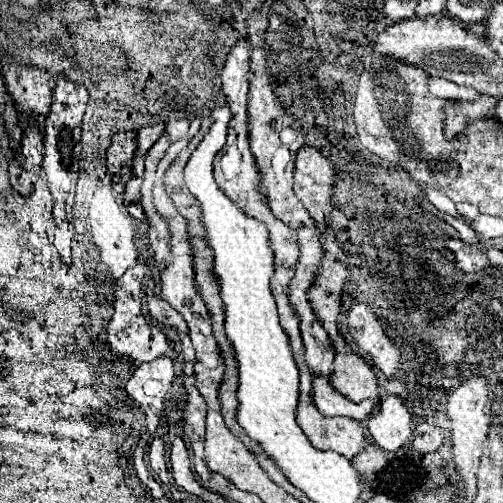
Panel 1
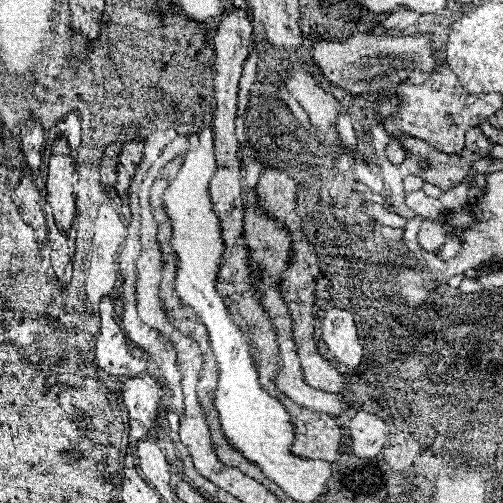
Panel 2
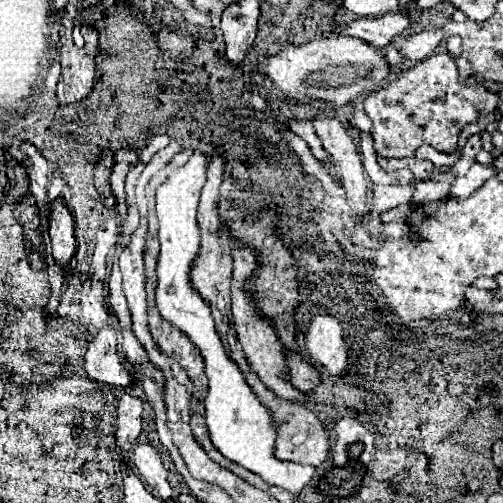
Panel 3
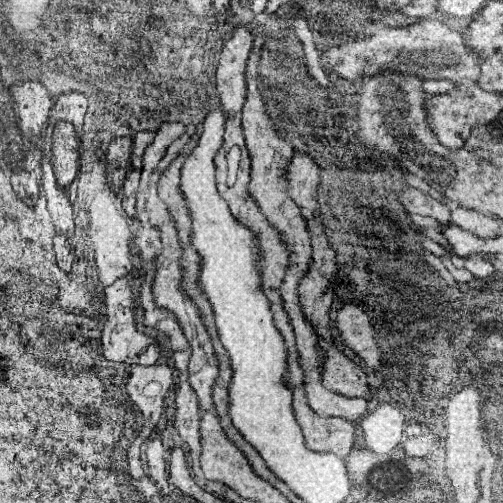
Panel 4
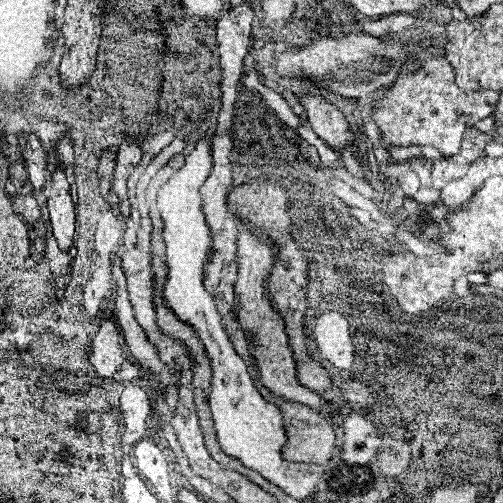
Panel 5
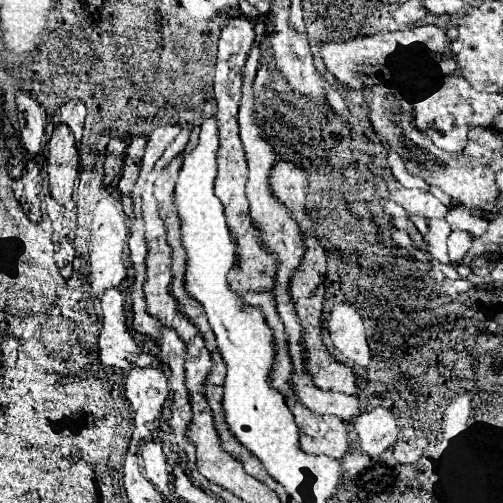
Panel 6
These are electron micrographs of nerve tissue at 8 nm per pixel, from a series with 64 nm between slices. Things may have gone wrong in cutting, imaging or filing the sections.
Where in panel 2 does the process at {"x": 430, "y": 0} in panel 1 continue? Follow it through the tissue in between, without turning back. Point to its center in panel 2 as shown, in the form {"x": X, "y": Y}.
{"x": 397, "y": 21}

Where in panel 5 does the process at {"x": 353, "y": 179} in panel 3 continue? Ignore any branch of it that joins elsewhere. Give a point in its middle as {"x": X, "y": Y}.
{"x": 326, "y": 121}

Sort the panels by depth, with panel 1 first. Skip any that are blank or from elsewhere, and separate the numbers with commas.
1, 4, 6, 2, 5, 3

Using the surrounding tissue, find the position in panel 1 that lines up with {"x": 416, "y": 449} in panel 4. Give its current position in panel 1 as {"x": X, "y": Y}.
{"x": 416, "y": 449}

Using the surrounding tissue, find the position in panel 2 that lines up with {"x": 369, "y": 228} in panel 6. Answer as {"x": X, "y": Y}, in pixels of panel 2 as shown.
{"x": 369, "y": 228}

